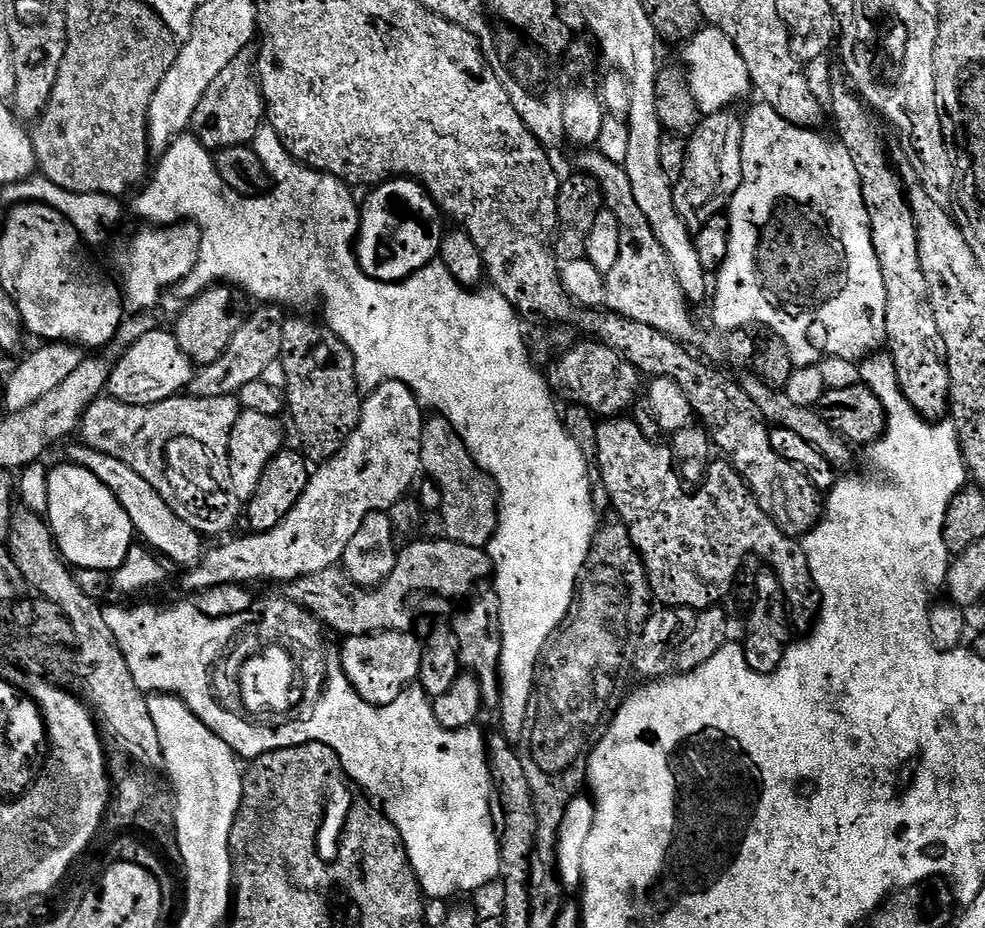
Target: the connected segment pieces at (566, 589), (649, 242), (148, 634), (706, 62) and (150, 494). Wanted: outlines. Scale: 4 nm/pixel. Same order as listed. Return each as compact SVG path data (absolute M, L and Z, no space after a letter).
M265 126L258 130L254 147L258 158L264 164L264 169L269 172L270 180L274 187L267 194L239 196L237 192L230 190L230 186L226 186L226 182L222 182L222 178L216 169L213 153L209 149L205 148L191 134L183 134L177 137L168 145L168 149L165 150L164 154L159 157L158 162L160 162L160 165L157 168L155 165L150 179L135 193L135 196L137 195L136 216L140 220L144 220L140 222L147 222L152 226L167 226L181 222L191 222L200 227L198 262L194 266L192 273L178 285L178 292L181 292L184 298L198 296L212 287L213 284L223 282L243 290L251 299L253 296L254 299L258 300L256 302L279 301L281 305L288 306L291 300L301 300L304 304L316 304L320 300L321 306L324 307L323 323L328 325L328 329L331 332L338 334L338 338L342 338L342 342L346 342L346 346L354 354L356 381L361 393L370 393L378 386L382 386L382 382L387 380L397 380L406 385L416 395L417 400L420 401L425 409L435 410L450 422L450 426L454 426L454 430L458 430L458 434L462 438L462 442L470 450L474 462L478 462L480 469L488 476L491 476L496 483L497 492L500 493L500 521L496 527L496 533L492 536L492 541L488 543L486 549L488 557L492 559L494 581L496 580L494 599L500 605L502 658L499 660L501 700L498 705L498 711L500 711L502 720L501 731L503 735L513 744L519 743L524 734L524 724L528 718L529 700L532 697L533 690L534 666L541 656L538 648L540 648L542 640L546 638L546 635L552 629L552 625L556 624L560 616L564 615L564 610L568 606L568 599L572 592L573 577L576 576L577 568L580 567L580 561L584 559L584 553L588 549L588 539L592 535L592 527L598 522L596 504L592 501L592 480L588 477L590 461L583 456L582 450L578 448L578 443L574 442L574 438L567 432L561 409L556 409L557 397L552 389L548 387L545 373L543 371L539 372L532 365L531 358L527 356L528 344L524 341L524 328L520 325L523 324L521 317L516 315L516 311L512 309L510 302L506 302L506 298L502 298L500 291L491 286L480 286L475 290L469 290L456 281L454 275L441 262L430 263L420 272L409 276L407 280L399 282L385 282L370 278L360 268L360 261L354 247L360 230L361 209L358 207L358 200L356 204L355 198L352 197L353 189L345 184L343 180L338 180L335 176L328 175L327 172L317 172L316 169L310 168L308 165L294 159L292 153L288 151L288 146L285 144L284 139L270 126Z
M598 150L581 152L584 153L577 158L577 166L584 171L581 173L585 177L596 181L607 211L612 212L614 218L618 218L620 227L618 262L614 262L614 268L605 273L605 309L617 312L634 322L646 322L674 340L688 342L692 336L692 308L678 284L678 279L675 278L670 258L662 248L662 242L658 242L654 230L650 230L650 222L646 222L646 214L642 214L642 209L638 207L623 164L610 162L610 158L606 158Z
M188 602L188 604L172 604L169 608L159 608L156 604L140 604L137 608L110 608L108 606L104 608L104 617L106 622L110 622L110 630L114 630L114 638L118 638L118 646L126 658L126 666L130 666L130 674L134 674L134 682L138 682L138 686L145 694L167 694L176 696L182 702L186 702L186 706L190 711L202 723L210 726L210 730L214 730L214 734L218 734L218 738L222 738L222 742L226 742L226 746L233 748L237 756L245 761L251 762L256 757L267 752L298 746L306 742L322 742L326 746L330 746L334 750L334 754L338 754L349 781L356 786L361 784L365 788L361 789L379 805L390 823L398 830L398 834L408 851L414 874L420 883L420 891L424 893L429 901L444 900L447 896L454 895L455 892L476 892L479 888L486 887L491 880L493 883L499 877L500 837L498 835L498 824L494 819L494 789L490 766L488 765L488 745L485 733L480 733L479 727L476 726L463 728L457 732L451 732L448 728L443 728L432 709L432 700L424 693L423 688L409 686L396 701L384 707L376 707L368 704L359 696L355 689L352 688L351 682L347 680L339 659L332 658L328 660L328 674L325 679L325 693L322 694L322 702L319 703L319 707L312 714L312 720L308 720L308 724L296 724L296 728L284 728L284 724L264 724L264 701L248 700L248 696L244 696L244 688L242 687L244 685L244 680L242 679L244 677L242 634L246 634L246 622L248 621L249 613L243 612L233 616L213 618L213 616L202 614L202 610L198 610L195 603Z
M704 26L699 32L683 45L684 64L683 71L686 73L688 88L692 91L694 102L698 105L701 113L709 114L731 109L747 92L753 91L750 74L747 72L746 64L742 55L735 48L735 44L718 28Z
M85 444L72 447L68 458L71 463L90 470L118 498L118 502L126 510L126 514L130 515L133 531L139 537L142 536L141 541L145 545L160 553L164 558L166 556L182 566L181 568L192 567L203 560L206 551L205 537L194 530L188 522L179 518L178 514L174 513L172 505L165 502L165 499L137 471L130 469L130 466L120 459L107 455L105 452L94 451Z

